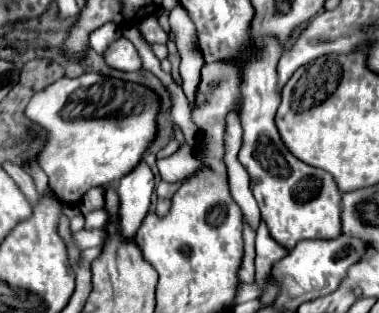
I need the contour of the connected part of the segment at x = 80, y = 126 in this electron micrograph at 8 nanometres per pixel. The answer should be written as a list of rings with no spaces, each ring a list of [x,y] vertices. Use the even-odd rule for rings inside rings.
[[[85,72],[79,78],[61,78],[47,88],[35,92],[35,96],[25,108],[25,116],[47,132],[37,162],[49,176],[49,186],[53,194],[63,204],[75,206],[89,188],[105,188],[115,180],[123,178],[123,174],[127,174],[129,170],[133,170],[137,162],[143,160],[143,152],[155,138],[157,110],[159,98],[153,90],[141,84],[123,82],[95,72]]]

